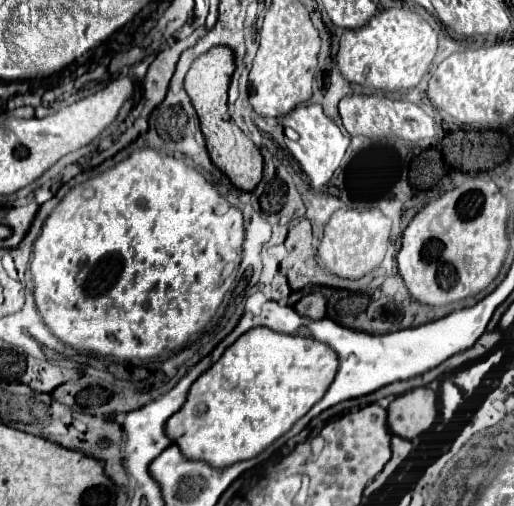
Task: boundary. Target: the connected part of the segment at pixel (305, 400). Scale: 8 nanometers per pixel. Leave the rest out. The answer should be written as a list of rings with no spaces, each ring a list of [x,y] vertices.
[[[254,327],[232,343],[224,355],[204,371],[190,387],[186,403],[168,419],[166,435],[190,461],[204,461],[210,467],[226,469],[238,461],[260,455],[278,437],[288,433],[312,405],[328,391],[336,377],[338,357],[330,347],[300,335],[284,335],[266,327]]]

